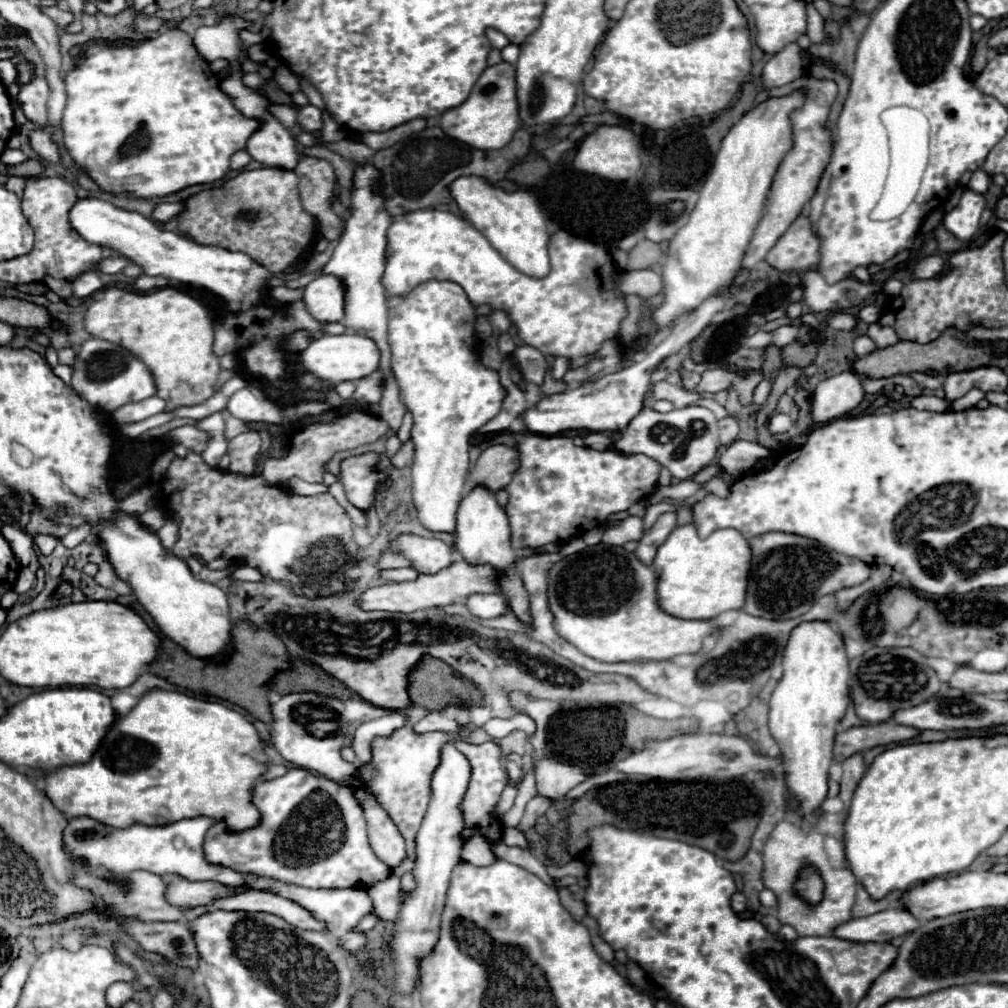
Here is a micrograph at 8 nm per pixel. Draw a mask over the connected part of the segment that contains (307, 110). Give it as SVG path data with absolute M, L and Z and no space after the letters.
M313 105L299 107L299 109L297 109L297 123L299 123L299 127L301 127L303 131L307 131L307 133L321 131L321 127L323 127L321 111L315 109Z

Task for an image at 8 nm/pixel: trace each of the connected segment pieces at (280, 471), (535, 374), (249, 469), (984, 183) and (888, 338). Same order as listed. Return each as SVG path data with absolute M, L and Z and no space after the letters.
M349 411L333 417L331 421L311 423L303 427L301 431L289 435L289 447L287 455L281 459L267 459L267 479L271 479L273 485L281 485L291 477L299 477L309 483L321 483L325 475L327 461L337 451L347 451L351 447L359 447L365 443L375 443L389 431L389 423L381 417L363 413L363 411Z
M529 345L517 347L513 355L515 355L515 361L517 361L519 371L525 377L525 381L535 383L535 385L543 385L543 377L549 369L547 357L541 351L537 351L535 347L529 347Z
M245 431L229 441L227 453L231 457L231 473L251 475L255 471L255 459L261 447L261 435L257 431Z
M977 169L977 171L973 173L973 177L971 177L971 181L969 181L967 187L969 187L971 191L975 191L975 193L985 193L987 187L989 187L989 175L987 175L985 171Z
M879 323L869 325L867 335L875 341L877 347L889 347L889 345L895 345L899 341L899 337L897 337L897 333L895 333L893 327L883 327Z

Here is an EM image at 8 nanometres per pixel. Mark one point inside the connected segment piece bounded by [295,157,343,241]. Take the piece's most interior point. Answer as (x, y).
(316, 178)

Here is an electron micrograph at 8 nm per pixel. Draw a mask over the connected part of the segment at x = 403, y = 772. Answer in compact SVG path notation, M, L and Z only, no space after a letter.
M411 725L397 729L391 737L377 737L373 741L373 761L359 769L361 781L375 789L375 797L381 805L397 805L397 825L401 833L417 833L423 813L427 809L427 801L431 797L431 789L427 789L427 781L431 781L431 773L435 765L439 765L439 749L443 741L447 741L447 733L411 733Z

